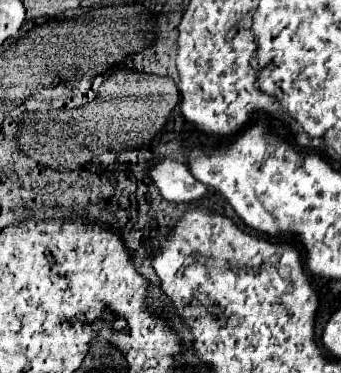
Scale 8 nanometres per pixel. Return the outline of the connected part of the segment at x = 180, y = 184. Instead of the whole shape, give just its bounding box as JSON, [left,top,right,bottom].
[149,158,207,204]

